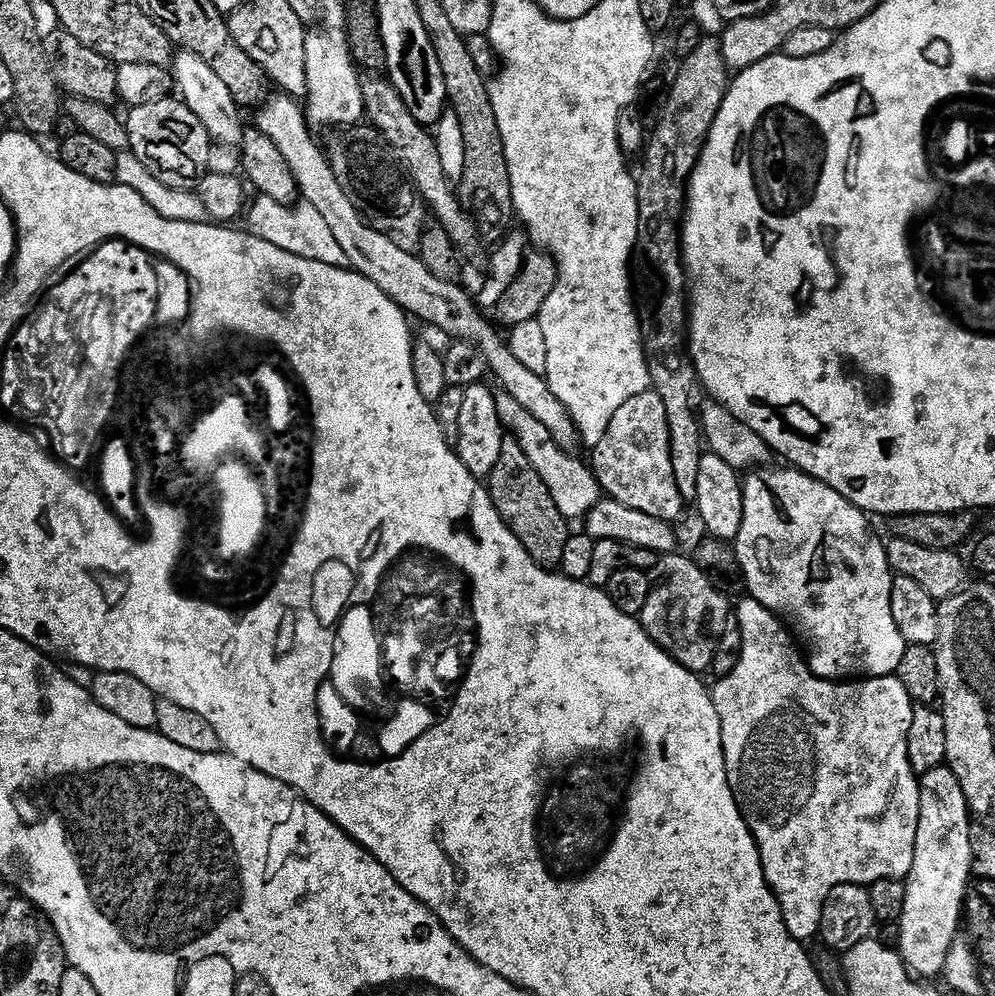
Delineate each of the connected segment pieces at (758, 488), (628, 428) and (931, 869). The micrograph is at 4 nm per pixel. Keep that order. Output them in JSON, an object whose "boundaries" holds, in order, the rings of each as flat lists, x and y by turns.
{"boundaries":[[[770,466,761,470,752,470,743,477,744,501,742,502,742,526,738,530,734,547,740,569,744,572,746,592,751,599,757,600,766,610,770,610,794,633,795,639,806,649,808,669,818,678,837,682,855,682,861,678,873,676,895,676,899,673,905,642,898,626,894,622,894,614,890,610,890,594,894,573,888,564,888,549,885,541,872,536,872,528,868,525,869,517,856,508,842,494,838,494,821,480,807,476,791,466]],[[651,390,638,394,614,414,602,442,591,449,590,467,596,473,601,489,622,506,642,510,650,518,676,522,686,501,676,485,670,458,670,438,666,422,666,406]],[[941,766,923,773,920,781,920,817,918,818,918,834,914,842,914,866,903,881,905,886,905,909,898,923,900,944,898,951,904,965,916,978,939,977,943,973,948,950,958,938,956,931,962,928,964,898,968,895,971,870,970,830,974,820,968,810,968,799,962,794,962,786,951,768]]]}

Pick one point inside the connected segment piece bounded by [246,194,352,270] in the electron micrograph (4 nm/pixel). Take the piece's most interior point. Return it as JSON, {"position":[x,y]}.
{"position":[298,228]}

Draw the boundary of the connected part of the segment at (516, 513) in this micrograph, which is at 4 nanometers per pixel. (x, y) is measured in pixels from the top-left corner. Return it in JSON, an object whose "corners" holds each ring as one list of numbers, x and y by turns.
{"corners":[[505,438,502,442,502,454,498,454,498,463,486,477,486,487,502,522,522,542,526,554,534,558,541,568,559,569,562,562,562,550,566,550,566,542,570,535,569,521,554,506,554,498,550,498,550,490,546,490,546,482,538,478,538,470,530,466,530,458,518,446,515,438]]}

